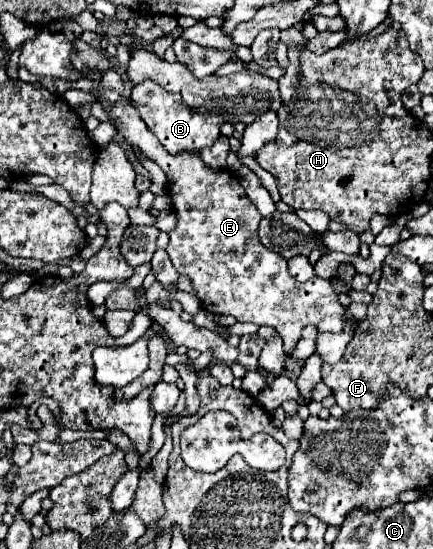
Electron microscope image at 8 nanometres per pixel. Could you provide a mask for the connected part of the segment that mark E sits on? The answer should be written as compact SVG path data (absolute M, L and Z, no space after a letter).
M94 85L92 93L98 95L98 99L112 103L110 109L106 109L106 113L120 121L118 131L126 137L126 141L130 145L134 145L134 149L140 149L148 159L156 161L166 177L168 177L168 193L174 201L174 211L178 215L178 225L174 231L170 231L170 243L166 247L166 253L172 259L172 265L176 267L176 271L180 275L190 277L194 291L202 303L202 307L214 315L232 315L242 323L256 323L256 325L268 325L274 327L278 331L278 335L284 339L284 349L286 355L296 347L298 339L300 339L300 331L306 325L314 325L320 333L330 331L330 333L342 333L344 325L346 325L346 307L342 307L342 303L338 301L338 293L332 287L330 279L322 279L318 275L314 275L310 281L300 283L296 281L290 273L288 273L288 265L286 259L282 259L282 255L266 249L260 239L258 239L258 223L262 219L262 215L258 213L258 209L254 207L254 203L248 199L246 191L242 189L238 177L232 171L214 171L210 167L204 165L204 161L200 159L198 151L186 151L186 153L178 153L178 155L170 155L160 141L148 131L146 123L142 121L142 117L138 115L138 111L124 99L120 97L116 91L98 91L98 85Z

